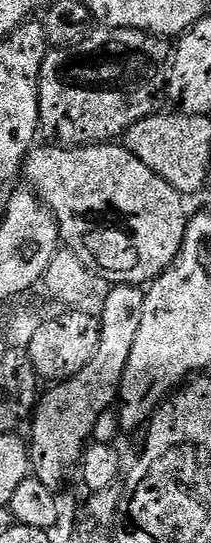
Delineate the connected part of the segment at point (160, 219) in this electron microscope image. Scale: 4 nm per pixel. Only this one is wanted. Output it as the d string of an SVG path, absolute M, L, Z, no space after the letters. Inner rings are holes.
M115 142L69 148L44 146L48 147L37 146L29 154L22 170L28 178L27 186L60 228L61 244L72 251L97 280L105 279L108 285L143 288L155 283L176 262L183 249L190 215L184 212L185 200L181 194L158 174L151 172L125 146Z

